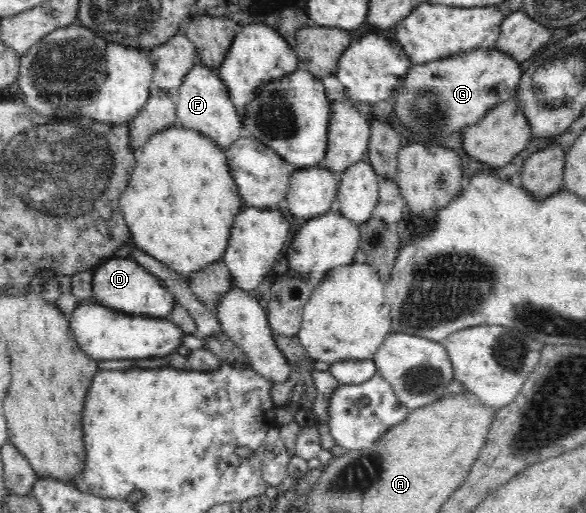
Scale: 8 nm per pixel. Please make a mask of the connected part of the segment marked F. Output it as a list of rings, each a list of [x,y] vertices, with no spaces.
[[[202,64],[194,65],[184,77],[182,84],[173,91],[173,95],[176,113],[182,127],[206,135],[223,150],[244,134],[241,117],[236,112],[228,87],[224,85],[217,70]]]

